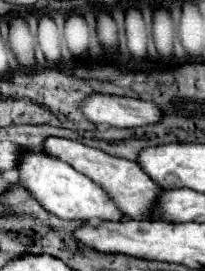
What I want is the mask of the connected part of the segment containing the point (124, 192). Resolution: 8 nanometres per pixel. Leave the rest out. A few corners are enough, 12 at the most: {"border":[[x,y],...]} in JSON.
{"border":[[78,141],[44,149],[90,177],[130,219],[154,219],[162,187],[138,163]]}

